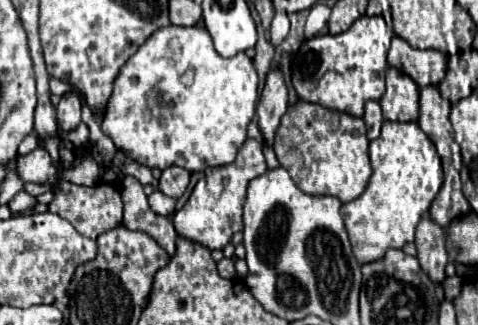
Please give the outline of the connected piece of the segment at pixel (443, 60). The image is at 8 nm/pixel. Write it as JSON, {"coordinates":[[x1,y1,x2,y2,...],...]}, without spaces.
{"coordinates":[[393,38,389,54,389,66,411,76,419,88,437,86,447,72,447,56,437,50,417,50,411,48,405,40]]}

